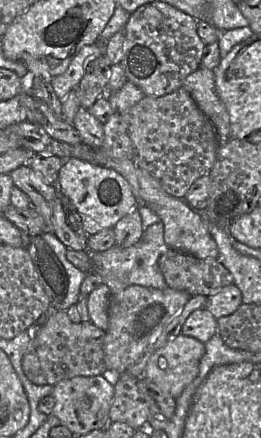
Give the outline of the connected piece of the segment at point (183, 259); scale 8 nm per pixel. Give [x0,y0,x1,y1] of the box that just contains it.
[158,248,233,296]

